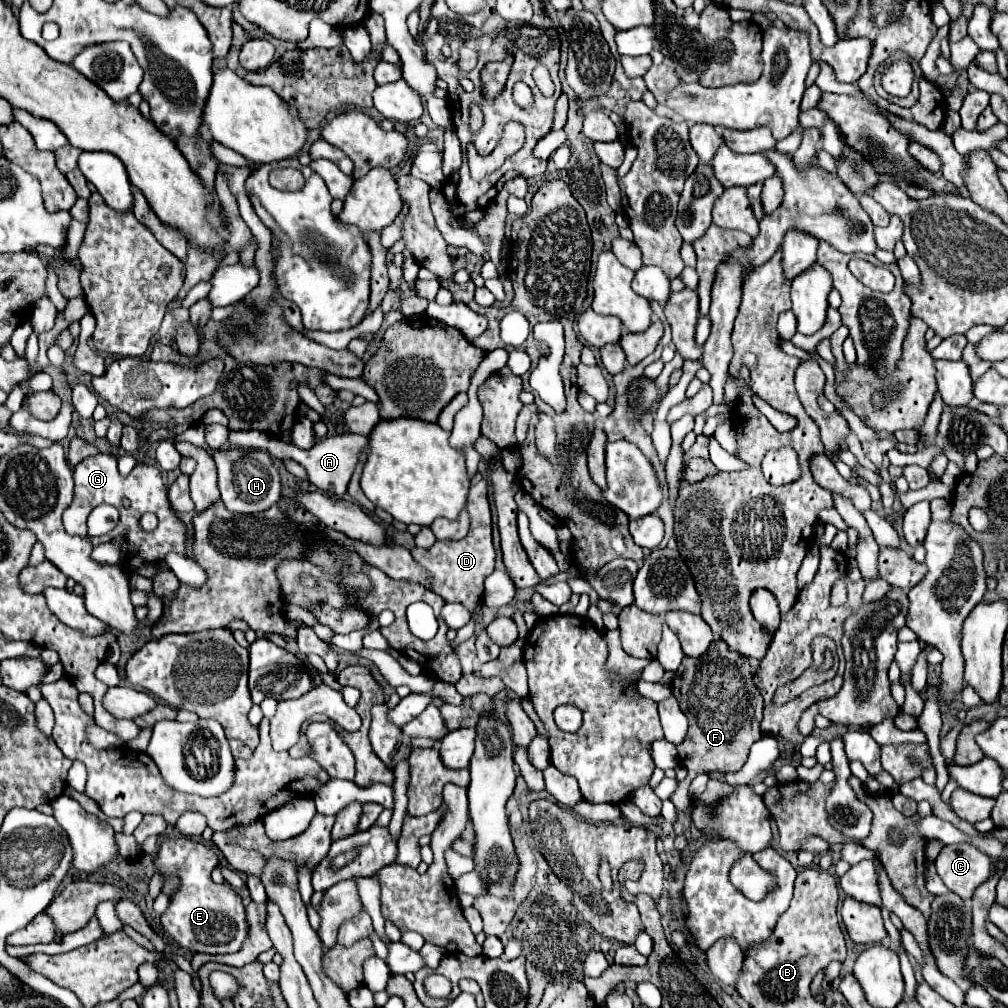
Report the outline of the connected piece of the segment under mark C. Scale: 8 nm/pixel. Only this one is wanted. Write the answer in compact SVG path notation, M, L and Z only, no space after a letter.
M950 844L938 854L936 870L952 892L960 898L972 898L974 890L992 872L991 859L970 844Z

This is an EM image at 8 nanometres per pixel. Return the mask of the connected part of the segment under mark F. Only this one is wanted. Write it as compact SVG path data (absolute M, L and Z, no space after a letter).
M722 638L714 640L704 656L686 656L682 660L672 680L672 692L678 698L690 726L686 738L676 746L680 764L688 770L688 776L678 782L678 788L670 800L678 812L690 812L692 798L688 790L698 774L708 774L714 770L736 772L746 764L750 746L762 738L760 722L764 700L754 684L750 660L736 650L730 650Z

